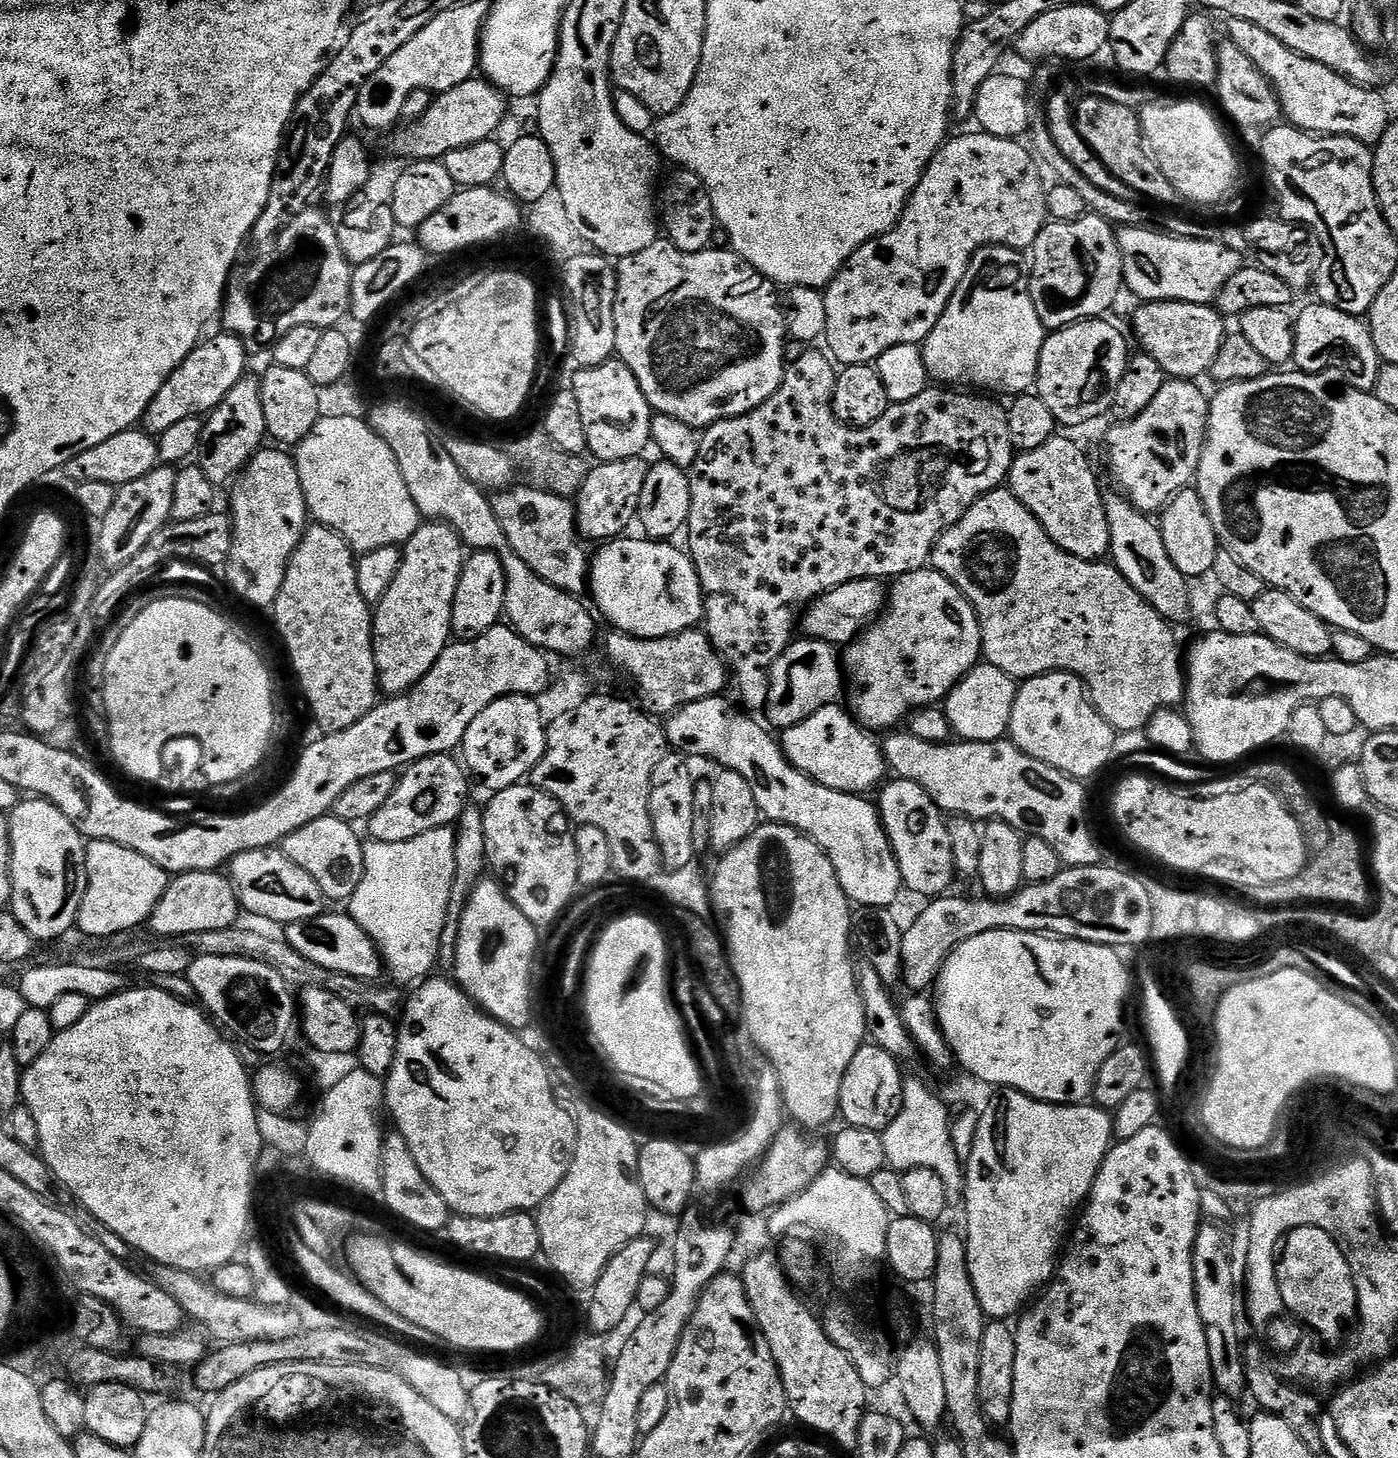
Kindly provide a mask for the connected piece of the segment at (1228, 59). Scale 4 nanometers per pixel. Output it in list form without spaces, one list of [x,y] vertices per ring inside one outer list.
[[[1224,38],[1216,45],[1216,96],[1224,112],[1236,124],[1244,128],[1267,129],[1281,119],[1279,98],[1272,81],[1264,76],[1259,63],[1247,56],[1246,50],[1231,39]]]

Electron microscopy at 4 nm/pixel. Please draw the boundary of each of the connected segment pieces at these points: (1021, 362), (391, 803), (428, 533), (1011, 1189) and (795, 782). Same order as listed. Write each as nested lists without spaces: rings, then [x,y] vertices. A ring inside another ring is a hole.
[[[999,242],[989,243],[971,253],[968,269],[956,284],[952,297],[947,297],[944,313],[922,345],[923,361],[929,377],[946,386],[976,386],[978,390],[990,390],[1016,396],[1024,394],[1035,385],[1038,362],[1046,329],[1034,310],[1034,302],[1028,293],[1026,268],[1020,265],[1021,253]]]
[[[452,754],[427,756],[409,764],[397,779],[394,794],[386,798],[382,810],[366,821],[369,837],[378,842],[410,842],[410,838],[418,838],[418,834],[426,834],[426,830],[455,825],[470,804],[468,780],[470,776],[465,765]]]
[[[439,522],[421,523],[420,529],[403,545],[400,557],[400,569],[390,582],[390,590],[375,605],[372,613],[372,645],[376,663],[376,679],[385,693],[399,694],[407,692],[412,685],[426,675],[438,662],[442,650],[448,647],[452,636],[452,607],[454,590],[458,590],[458,578],[464,569],[465,549],[458,533],[448,524]]]
[[[1005,1088],[995,1094],[997,1096],[990,1097],[988,1105],[982,1108],[980,1112],[977,1136],[974,1138],[973,1150],[964,1170],[962,1205],[964,1204],[964,1212],[968,1215],[968,1232],[966,1231],[968,1265],[970,1266],[970,1278],[974,1282],[974,1290],[978,1294],[978,1302],[982,1306],[985,1317],[996,1322],[1004,1322],[1009,1319],[1007,1316],[1014,1315],[1013,1317],[1015,1317],[1055,1277],[1058,1257],[1061,1255],[1062,1245],[1066,1240],[1064,1227],[1067,1226],[1072,1212],[1074,1216],[1081,1211],[1082,1205],[1092,1192],[1094,1178],[1098,1174],[1109,1148],[1114,1143],[1114,1120],[1105,1109],[1093,1106],[1088,1102],[1082,1104],[1047,1104],[1045,1100],[1036,1100],[1034,1097],[1026,1095],[1025,1092],[1015,1092],[1012,1088]]]
[[[719,695],[706,696],[671,713],[667,717],[668,724],[666,723],[667,743],[671,747],[673,744],[677,753],[687,754],[689,757],[705,756],[708,760],[717,760],[721,769],[742,774],[754,794],[754,802],[758,802],[761,817],[773,824],[796,828],[804,836],[810,837],[830,858],[834,874],[838,874],[838,882],[853,905],[861,909],[891,909],[891,904],[902,893],[902,881],[892,843],[886,834],[884,823],[880,821],[879,807],[873,801],[871,804],[863,795],[830,790],[830,786],[822,786],[799,772],[784,757],[783,747],[777,741],[776,744],[772,741],[773,733],[763,723],[760,725],[756,718],[743,711],[735,712],[726,701],[720,699],[724,698]]]

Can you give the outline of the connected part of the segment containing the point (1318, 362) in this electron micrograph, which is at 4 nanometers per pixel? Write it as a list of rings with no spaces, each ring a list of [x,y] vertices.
[[[1312,302],[1294,320],[1296,337],[1292,360],[1301,372],[1334,372],[1363,392],[1372,392],[1382,365],[1372,330],[1361,317],[1351,316],[1329,304]]]

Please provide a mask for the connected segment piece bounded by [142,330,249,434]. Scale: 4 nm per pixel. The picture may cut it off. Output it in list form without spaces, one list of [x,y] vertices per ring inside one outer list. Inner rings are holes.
[[[227,330],[221,333],[221,336],[209,335],[201,339],[196,349],[176,367],[174,374],[162,382],[162,390],[154,394],[150,406],[144,412],[143,431],[159,434],[186,418],[207,417],[209,412],[216,409],[218,402],[222,402],[222,398],[226,398],[226,394],[238,386],[238,382],[249,371],[249,349],[239,336]]]

